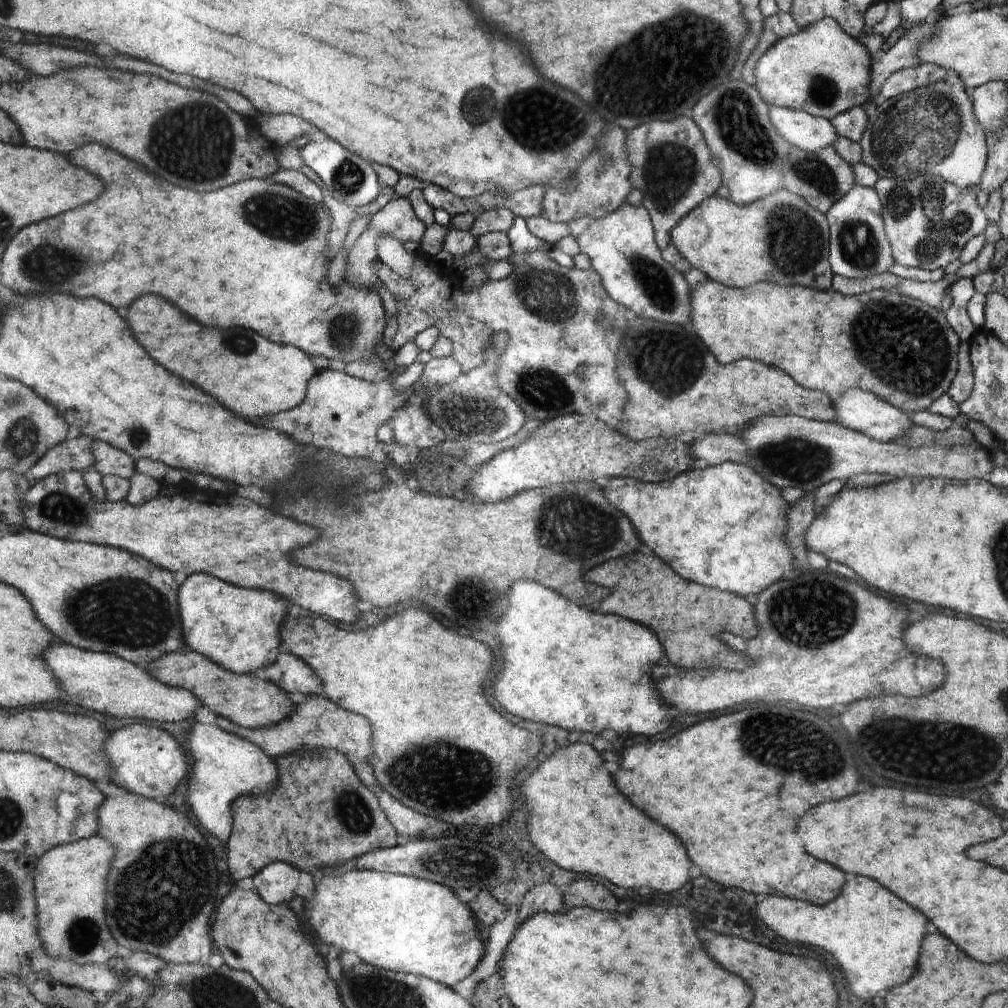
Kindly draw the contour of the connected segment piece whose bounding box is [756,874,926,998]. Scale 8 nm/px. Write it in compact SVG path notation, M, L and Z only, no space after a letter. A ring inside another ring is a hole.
M854 874L852 880L848 880L848 888L844 888L844 896L832 900L832 904L816 908L802 900L768 896L758 904L756 912L778 936L832 952L848 974L852 992L860 998L874 998L878 992L908 982L918 968L918 952L926 934L926 918L922 912L896 898L876 880Z

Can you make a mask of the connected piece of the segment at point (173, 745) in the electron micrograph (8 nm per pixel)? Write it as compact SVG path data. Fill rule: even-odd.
M134 724L113 732L107 742L107 753L113 762L112 782L133 796L168 798L192 772L191 760L182 744L166 730L148 724Z

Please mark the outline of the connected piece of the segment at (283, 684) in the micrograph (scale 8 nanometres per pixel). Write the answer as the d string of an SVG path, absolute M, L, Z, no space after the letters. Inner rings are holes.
M290 652L280 653L279 660L264 669L264 672L250 673L273 682L291 697L320 695L321 678L301 658Z

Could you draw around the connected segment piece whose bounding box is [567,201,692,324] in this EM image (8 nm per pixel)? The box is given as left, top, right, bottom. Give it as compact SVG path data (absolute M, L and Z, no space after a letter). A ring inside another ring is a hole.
M622 203L602 219L580 217L567 223L582 253L591 260L591 268L602 277L603 287L612 300L623 304L645 319L688 324L690 322L691 286L685 276L668 264L655 240L651 215L644 205Z

